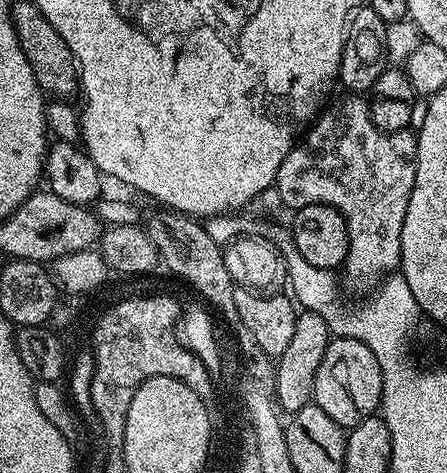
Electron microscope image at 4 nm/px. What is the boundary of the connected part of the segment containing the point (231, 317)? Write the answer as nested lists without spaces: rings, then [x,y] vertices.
[[[157,210],[161,212],[155,213],[150,219],[145,222],[145,229],[147,235],[152,238],[156,253],[160,261],[179,278],[185,280],[193,289],[197,290],[203,297],[201,297],[212,309],[219,308],[224,320],[229,324],[232,330],[232,337],[235,340],[255,340],[256,337],[246,325],[244,325],[242,318],[239,317],[238,307],[235,306],[234,290],[236,285],[227,271],[226,260],[224,256],[224,249],[212,241],[208,236],[204,225],[197,221],[194,217],[186,216],[184,213],[177,213],[172,210]]]

